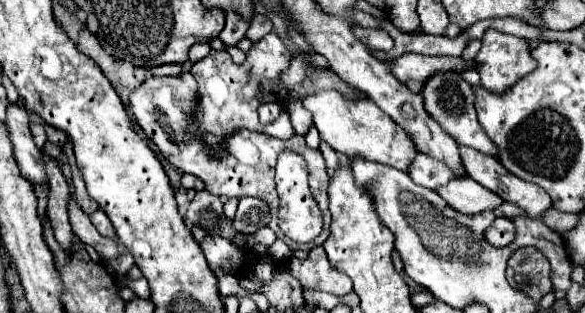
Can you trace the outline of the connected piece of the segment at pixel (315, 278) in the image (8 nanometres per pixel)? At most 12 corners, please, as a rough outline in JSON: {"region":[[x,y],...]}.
{"region":[[323,247],[307,259],[289,257],[285,269],[307,289],[347,295],[351,279],[331,267]]}

